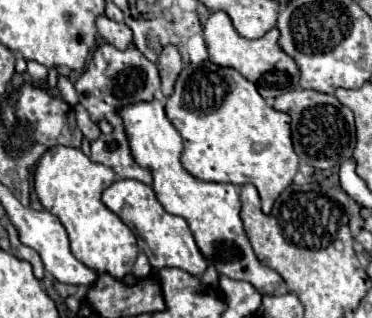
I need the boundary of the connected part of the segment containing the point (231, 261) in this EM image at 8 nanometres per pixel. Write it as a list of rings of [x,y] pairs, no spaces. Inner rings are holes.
[[[156,98],[150,102],[136,102],[128,104],[118,110],[124,132],[128,134],[128,144],[132,158],[152,172],[152,188],[156,192],[158,202],[164,206],[166,212],[182,216],[192,234],[194,240],[206,258],[210,266],[218,270],[218,274],[226,274],[232,280],[246,280],[262,294],[274,294],[282,296],[288,292],[286,282],[280,278],[278,272],[258,262],[254,256],[254,250],[250,246],[250,240],[242,228],[240,220],[240,198],[238,188],[234,184],[218,184],[218,182],[204,182],[188,174],[180,164],[180,152],[182,152],[182,138],[178,130],[172,126],[172,122],[166,118],[162,102]]]

